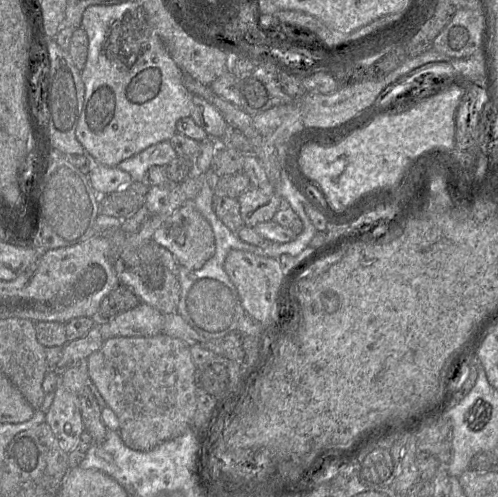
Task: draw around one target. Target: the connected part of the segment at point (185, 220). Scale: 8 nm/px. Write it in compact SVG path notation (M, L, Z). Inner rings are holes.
M185 203L178 207L154 232L152 242L169 250L179 266L189 270L200 269L215 253L212 228L193 203Z

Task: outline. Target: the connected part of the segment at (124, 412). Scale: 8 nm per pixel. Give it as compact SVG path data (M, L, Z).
M165 334L153 337L114 337L88 358L91 382L97 387L108 407L119 421L119 434L123 442L134 450L150 450L192 428L196 410L195 371L190 347L180 339Z

